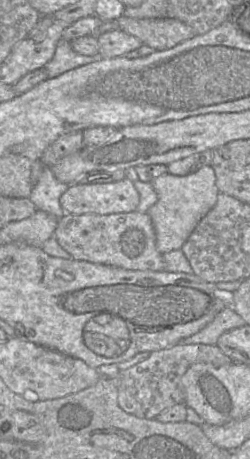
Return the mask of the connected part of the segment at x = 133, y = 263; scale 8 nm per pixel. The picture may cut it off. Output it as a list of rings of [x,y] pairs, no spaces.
[[[132,211],[110,215],[65,214],[54,232],[58,244],[73,260],[102,264],[126,270],[162,271],[163,254],[156,248],[156,234],[147,213]]]

